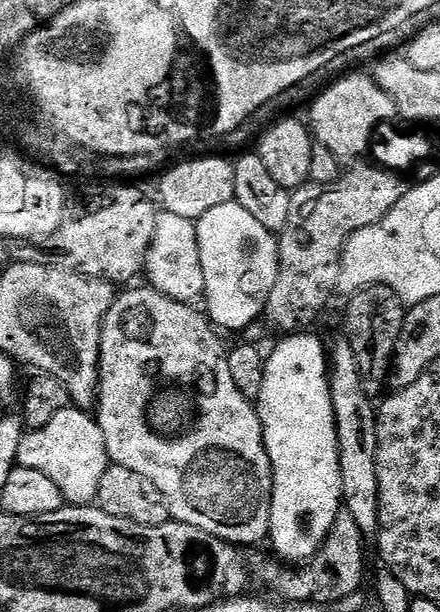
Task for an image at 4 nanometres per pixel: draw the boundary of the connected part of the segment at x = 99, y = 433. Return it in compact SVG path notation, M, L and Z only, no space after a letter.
M71 406L55 414L55 418L47 422L47 426L26 431L19 442L17 463L22 468L47 474L47 478L51 478L51 482L59 486L70 505L89 506L97 499L99 482L109 469L111 461L103 430L96 419L88 411Z

